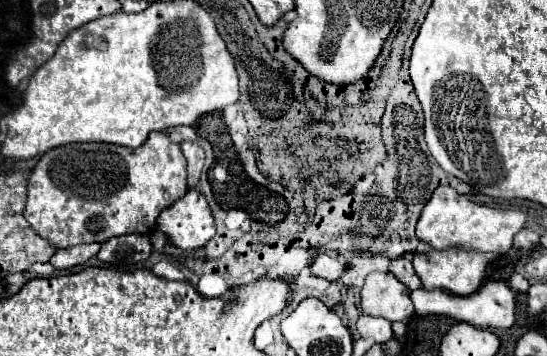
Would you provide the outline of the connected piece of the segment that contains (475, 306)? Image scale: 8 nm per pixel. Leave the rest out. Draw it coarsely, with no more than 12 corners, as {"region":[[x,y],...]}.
{"region":[[488,281],[468,297],[414,289],[422,315],[500,331],[514,325],[516,301],[506,281]]}

